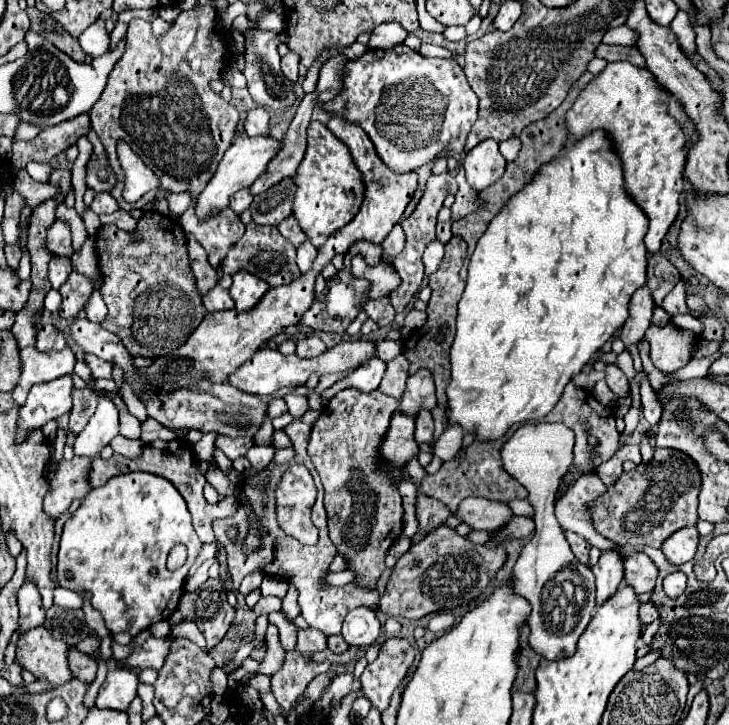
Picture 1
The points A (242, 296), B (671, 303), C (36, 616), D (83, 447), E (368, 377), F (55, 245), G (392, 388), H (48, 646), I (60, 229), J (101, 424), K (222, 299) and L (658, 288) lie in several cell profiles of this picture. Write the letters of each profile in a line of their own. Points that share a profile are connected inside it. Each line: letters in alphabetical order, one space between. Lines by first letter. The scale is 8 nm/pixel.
A
B
C
D J
E
F I
G
H
K
L

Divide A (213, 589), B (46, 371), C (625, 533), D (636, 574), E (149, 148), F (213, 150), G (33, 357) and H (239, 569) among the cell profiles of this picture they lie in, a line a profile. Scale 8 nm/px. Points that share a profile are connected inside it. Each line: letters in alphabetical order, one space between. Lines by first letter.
A
B G
C
D
E F
H

